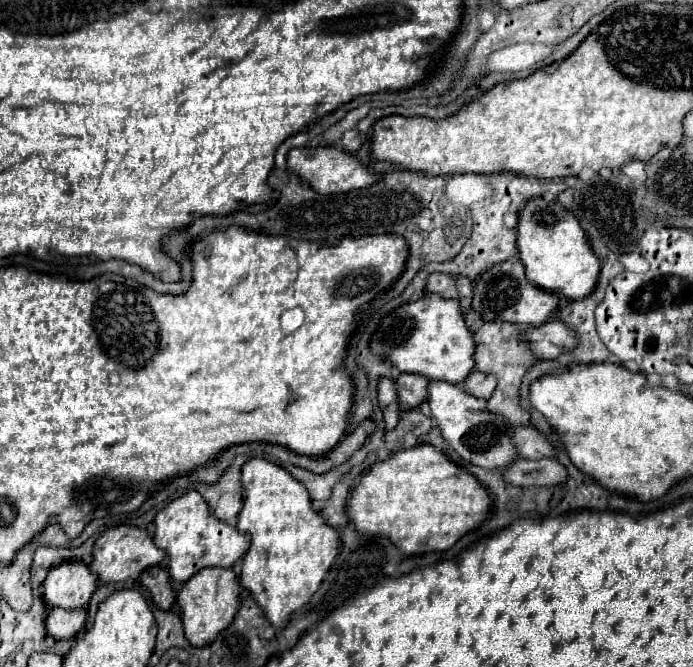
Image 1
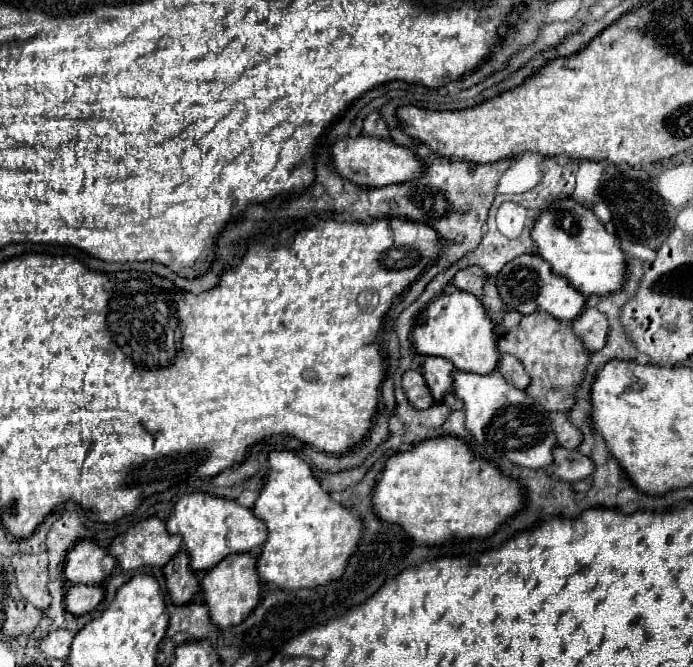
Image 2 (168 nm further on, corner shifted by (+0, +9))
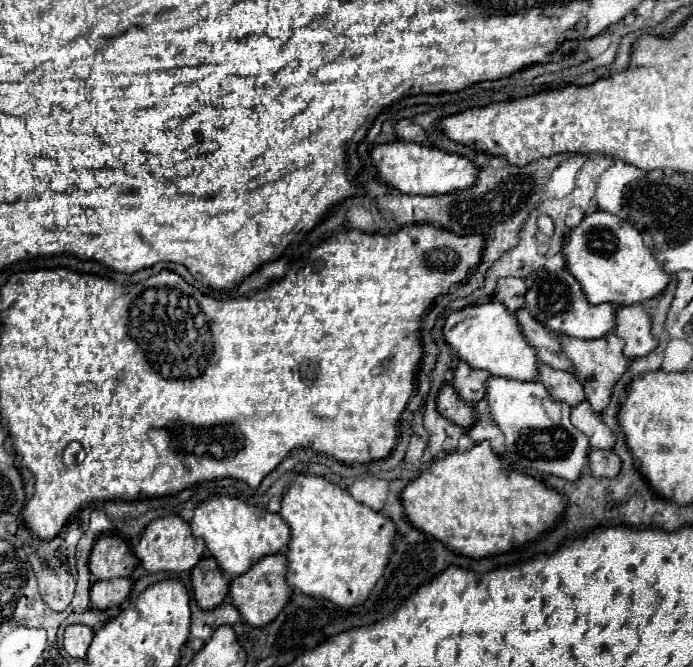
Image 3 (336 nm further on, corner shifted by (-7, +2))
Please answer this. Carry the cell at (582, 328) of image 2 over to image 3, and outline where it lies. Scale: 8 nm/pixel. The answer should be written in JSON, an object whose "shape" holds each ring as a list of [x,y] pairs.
{"shape":[[[629,305],[617,309],[615,335],[625,341],[629,357],[645,357],[657,349],[659,341],[651,333],[651,315],[643,305]]]}

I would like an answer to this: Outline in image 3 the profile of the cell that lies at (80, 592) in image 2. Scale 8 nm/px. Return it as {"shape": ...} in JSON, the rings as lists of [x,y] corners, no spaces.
{"shape":[[[119,577],[111,581],[95,581],[91,587],[91,603],[97,609],[109,609],[111,605],[121,605],[133,589],[129,577]]]}

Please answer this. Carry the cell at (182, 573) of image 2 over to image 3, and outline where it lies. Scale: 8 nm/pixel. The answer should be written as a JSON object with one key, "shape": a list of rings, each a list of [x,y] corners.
{"shape":[[[205,557],[197,563],[197,567],[191,573],[195,599],[201,609],[213,609],[223,599],[229,597],[229,577],[221,571],[217,561],[213,557]]]}

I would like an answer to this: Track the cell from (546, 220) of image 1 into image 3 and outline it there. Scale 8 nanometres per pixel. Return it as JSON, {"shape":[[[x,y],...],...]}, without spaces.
{"shape":[[[607,211],[589,213],[579,227],[575,227],[563,245],[567,271],[579,279],[587,299],[597,303],[633,305],[655,299],[669,285],[671,277],[655,259],[655,251],[645,245],[643,235],[627,221]]]}

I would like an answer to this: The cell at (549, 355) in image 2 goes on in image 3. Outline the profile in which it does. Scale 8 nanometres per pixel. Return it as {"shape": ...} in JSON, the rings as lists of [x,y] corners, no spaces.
{"shape":[[[561,335],[559,341],[563,345],[565,355],[573,361],[575,375],[577,375],[577,379],[585,387],[587,401],[591,403],[591,407],[593,407],[595,413],[601,413],[609,405],[609,399],[611,399],[611,393],[613,393],[615,383],[623,377],[625,369],[631,363],[631,359],[623,355],[625,343],[617,335],[605,335],[605,337],[599,337],[599,339],[591,339],[591,341],[587,341],[587,339],[583,341],[583,339]]]}

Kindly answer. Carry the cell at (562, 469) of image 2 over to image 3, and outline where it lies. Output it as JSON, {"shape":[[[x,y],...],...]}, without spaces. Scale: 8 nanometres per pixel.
{"shape":[[[591,449],[589,467],[595,477],[615,477],[621,471],[621,459],[611,449]]]}

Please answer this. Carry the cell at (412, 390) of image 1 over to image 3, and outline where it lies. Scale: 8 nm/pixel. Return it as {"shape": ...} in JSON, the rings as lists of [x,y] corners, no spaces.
{"shape":[[[459,363],[455,367],[455,377],[451,381],[451,385],[457,389],[457,393],[461,395],[463,401],[467,403],[477,403],[485,397],[487,391],[487,379],[491,377],[489,371],[483,369],[473,369],[467,363]]]}

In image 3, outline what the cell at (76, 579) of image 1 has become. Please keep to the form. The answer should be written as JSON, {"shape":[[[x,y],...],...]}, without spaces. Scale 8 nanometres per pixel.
{"shape":[[[119,535],[99,537],[89,557],[89,569],[95,579],[129,577],[137,563],[139,559],[135,559],[129,543]]]}

